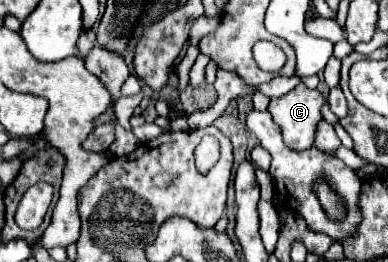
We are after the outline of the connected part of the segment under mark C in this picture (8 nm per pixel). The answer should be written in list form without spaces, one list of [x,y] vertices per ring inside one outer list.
[[[302,82],[282,98],[272,98],[268,112],[282,126],[284,142],[292,150],[314,146],[316,128],[322,120],[326,98],[318,90],[306,88]]]

